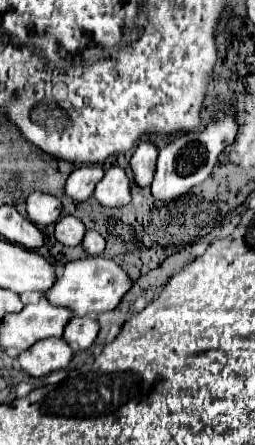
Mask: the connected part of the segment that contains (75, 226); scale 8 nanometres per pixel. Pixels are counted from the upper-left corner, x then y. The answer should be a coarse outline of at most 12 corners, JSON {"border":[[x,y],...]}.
{"border":[[77,217],[55,225],[55,239],[67,247],[83,243],[85,225]]}

